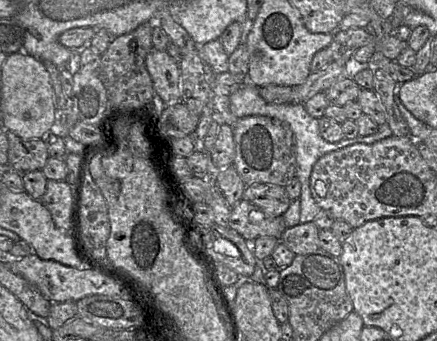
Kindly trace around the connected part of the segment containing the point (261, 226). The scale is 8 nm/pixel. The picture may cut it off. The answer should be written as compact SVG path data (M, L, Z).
M241 199L231 208L229 227L248 242L263 236L272 236L280 240L286 229L283 215L270 217L245 199Z

